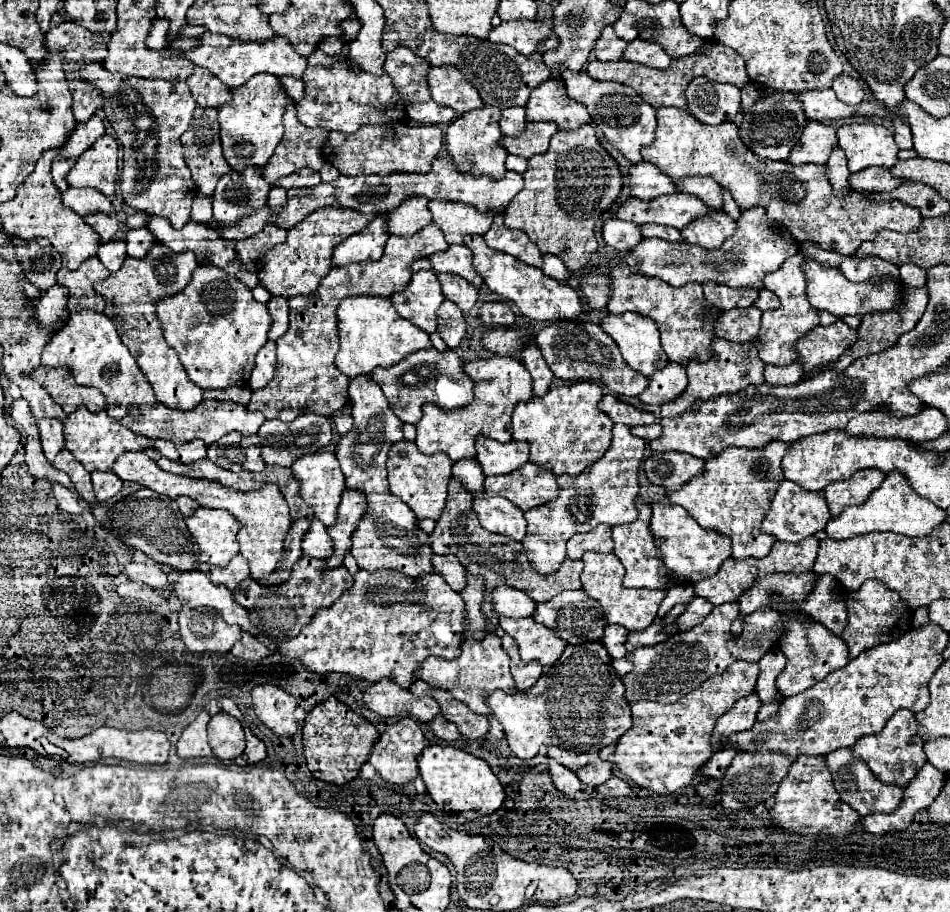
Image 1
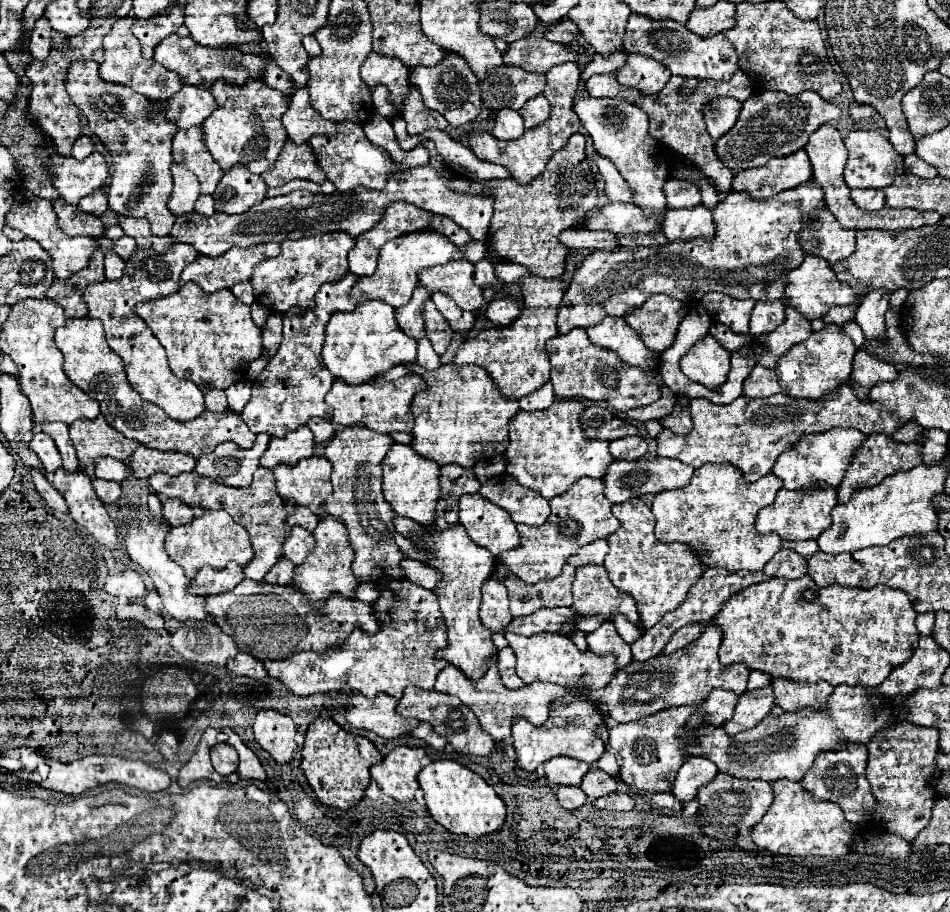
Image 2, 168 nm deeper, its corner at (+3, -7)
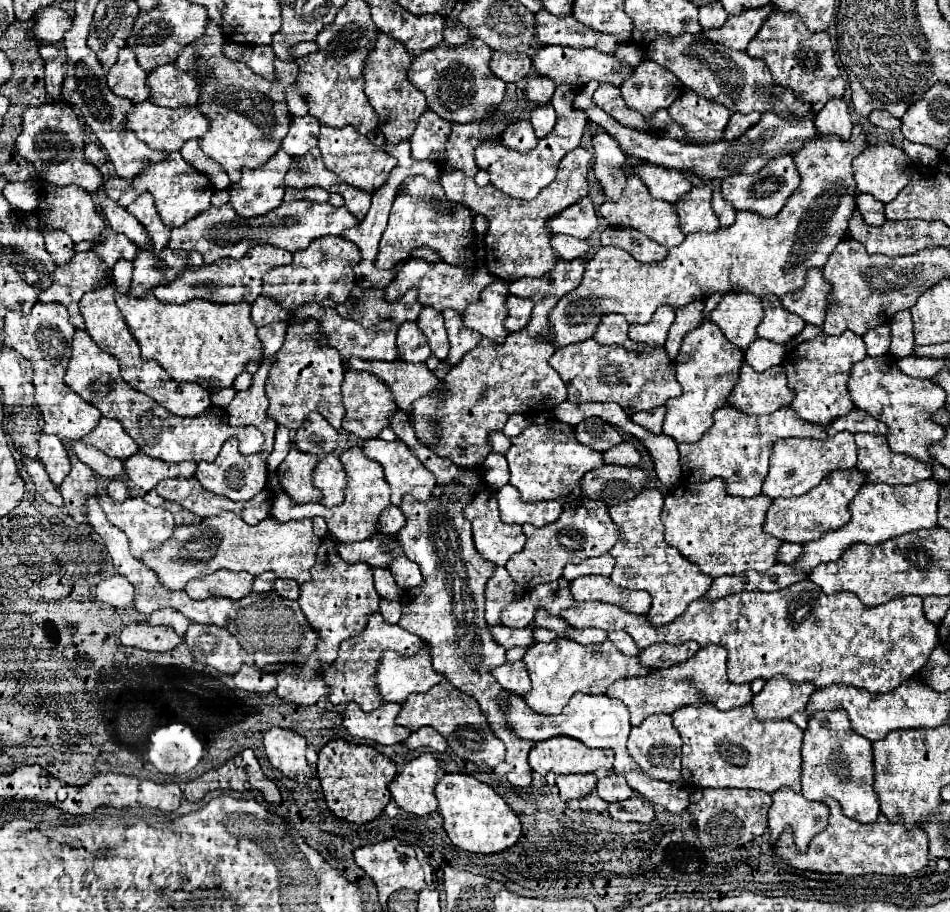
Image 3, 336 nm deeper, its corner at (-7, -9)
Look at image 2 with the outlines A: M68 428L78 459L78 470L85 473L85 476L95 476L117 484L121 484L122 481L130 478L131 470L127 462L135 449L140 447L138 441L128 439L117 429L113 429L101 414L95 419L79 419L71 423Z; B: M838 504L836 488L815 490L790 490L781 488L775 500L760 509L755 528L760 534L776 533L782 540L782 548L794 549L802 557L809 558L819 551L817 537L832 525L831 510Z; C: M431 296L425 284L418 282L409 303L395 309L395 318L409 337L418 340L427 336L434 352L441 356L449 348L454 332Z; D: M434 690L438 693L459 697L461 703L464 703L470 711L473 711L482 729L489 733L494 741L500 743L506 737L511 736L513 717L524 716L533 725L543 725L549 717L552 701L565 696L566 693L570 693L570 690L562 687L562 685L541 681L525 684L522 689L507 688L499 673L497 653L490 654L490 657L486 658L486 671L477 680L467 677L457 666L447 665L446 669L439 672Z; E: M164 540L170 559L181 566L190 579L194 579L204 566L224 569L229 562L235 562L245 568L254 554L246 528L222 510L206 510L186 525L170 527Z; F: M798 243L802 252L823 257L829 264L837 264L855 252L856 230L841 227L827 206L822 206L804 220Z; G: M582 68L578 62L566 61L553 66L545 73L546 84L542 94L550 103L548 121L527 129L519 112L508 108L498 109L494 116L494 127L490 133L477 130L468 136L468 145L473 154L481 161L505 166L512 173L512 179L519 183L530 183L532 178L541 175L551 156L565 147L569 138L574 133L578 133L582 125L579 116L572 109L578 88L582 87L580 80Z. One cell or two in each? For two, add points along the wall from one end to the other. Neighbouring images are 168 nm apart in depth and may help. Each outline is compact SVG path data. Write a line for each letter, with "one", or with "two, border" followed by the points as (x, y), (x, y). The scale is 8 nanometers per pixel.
A: two, border (126, 463), (113, 456), (98, 457), (93, 468), (94, 475)
B: two, border (816, 539), (785, 540), (782, 542)
C: two, border (430, 300), (423, 305), (422, 309), (426, 335)
D: one
E: one
F: one
G: two, border (526, 128), (518, 138), (509, 140), (497, 138), (489, 133)

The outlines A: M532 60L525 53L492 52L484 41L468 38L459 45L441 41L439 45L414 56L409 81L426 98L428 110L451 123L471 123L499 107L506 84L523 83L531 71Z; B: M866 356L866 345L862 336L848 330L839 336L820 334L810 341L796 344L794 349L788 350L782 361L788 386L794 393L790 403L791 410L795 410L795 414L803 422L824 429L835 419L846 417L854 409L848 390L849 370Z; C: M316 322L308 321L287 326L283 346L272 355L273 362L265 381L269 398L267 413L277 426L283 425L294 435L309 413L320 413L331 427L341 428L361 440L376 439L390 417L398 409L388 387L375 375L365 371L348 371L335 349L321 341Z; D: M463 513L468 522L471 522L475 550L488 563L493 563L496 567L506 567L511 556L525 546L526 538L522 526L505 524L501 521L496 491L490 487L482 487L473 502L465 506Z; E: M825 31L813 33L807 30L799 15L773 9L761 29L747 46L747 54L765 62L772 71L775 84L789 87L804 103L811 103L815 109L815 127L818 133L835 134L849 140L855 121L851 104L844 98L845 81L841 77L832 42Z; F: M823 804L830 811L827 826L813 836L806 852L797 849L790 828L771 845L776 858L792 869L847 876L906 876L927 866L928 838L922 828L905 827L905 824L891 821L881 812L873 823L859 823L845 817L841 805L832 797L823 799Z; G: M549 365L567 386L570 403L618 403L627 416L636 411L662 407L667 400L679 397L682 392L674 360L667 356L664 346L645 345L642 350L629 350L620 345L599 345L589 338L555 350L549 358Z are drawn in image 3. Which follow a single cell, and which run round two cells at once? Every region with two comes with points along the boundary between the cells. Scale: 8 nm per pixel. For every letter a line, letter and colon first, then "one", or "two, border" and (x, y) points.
A: two, border (494, 54), (491, 61), (492, 72), (505, 84)
B: one
C: two, border (346, 370), (341, 383), (341, 399), (345, 410), (341, 419), (342, 427)
D: one
E: two, border (843, 98), (829, 98), (816, 107)
F: one
G: one

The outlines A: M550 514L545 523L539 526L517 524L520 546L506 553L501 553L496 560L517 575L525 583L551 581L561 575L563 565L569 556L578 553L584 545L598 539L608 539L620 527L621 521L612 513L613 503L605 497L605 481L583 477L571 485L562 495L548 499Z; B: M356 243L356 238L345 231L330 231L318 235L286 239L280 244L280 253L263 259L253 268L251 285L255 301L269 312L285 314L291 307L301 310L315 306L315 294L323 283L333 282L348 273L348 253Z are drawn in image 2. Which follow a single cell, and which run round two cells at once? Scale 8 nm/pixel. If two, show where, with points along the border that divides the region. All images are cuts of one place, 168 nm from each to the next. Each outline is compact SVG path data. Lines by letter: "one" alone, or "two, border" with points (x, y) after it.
A: one
B: one

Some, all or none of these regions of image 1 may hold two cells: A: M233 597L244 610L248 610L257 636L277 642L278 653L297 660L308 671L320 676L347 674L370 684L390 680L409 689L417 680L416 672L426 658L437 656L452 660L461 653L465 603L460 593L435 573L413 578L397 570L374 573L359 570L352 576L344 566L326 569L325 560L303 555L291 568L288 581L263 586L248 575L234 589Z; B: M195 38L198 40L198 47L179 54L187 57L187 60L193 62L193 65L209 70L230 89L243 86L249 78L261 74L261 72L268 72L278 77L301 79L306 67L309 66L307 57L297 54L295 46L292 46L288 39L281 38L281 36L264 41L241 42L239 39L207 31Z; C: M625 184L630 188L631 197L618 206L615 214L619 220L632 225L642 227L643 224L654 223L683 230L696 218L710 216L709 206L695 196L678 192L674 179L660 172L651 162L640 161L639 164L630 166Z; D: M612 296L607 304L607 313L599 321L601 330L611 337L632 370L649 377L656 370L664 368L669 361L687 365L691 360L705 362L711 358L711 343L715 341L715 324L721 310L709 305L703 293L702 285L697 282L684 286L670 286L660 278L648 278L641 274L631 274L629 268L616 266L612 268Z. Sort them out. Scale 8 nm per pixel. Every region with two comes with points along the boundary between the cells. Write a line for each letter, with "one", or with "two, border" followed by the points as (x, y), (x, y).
A: two, border (353, 576), (351, 586), (331, 605), (320, 608), (298, 634), (278, 644)
B: one
C: two, border (677, 192), (665, 193), (647, 200), (631, 197)
D: two, border (607, 313), (632, 311), (648, 317), (657, 326), (661, 347), (669, 360)

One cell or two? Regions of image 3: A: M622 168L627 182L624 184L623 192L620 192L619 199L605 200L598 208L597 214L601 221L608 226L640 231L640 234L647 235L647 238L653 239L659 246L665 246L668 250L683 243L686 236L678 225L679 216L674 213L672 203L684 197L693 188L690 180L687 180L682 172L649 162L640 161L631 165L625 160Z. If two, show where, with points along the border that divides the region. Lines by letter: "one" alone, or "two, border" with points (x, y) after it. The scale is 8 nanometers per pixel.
A: two, border (627, 176), (631, 173), (634, 174), (653, 197), (671, 204)

